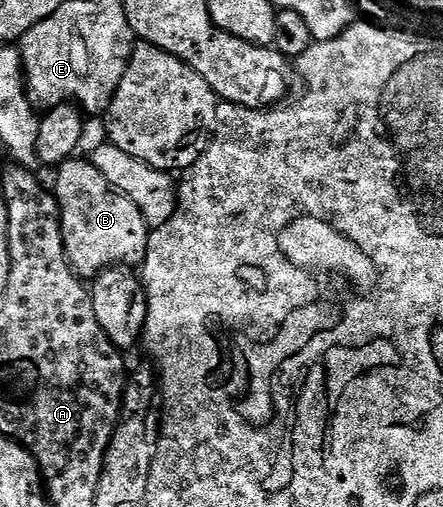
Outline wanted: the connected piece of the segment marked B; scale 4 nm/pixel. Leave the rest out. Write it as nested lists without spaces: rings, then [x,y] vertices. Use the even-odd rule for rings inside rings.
[[[73,157],[59,164],[54,194],[60,206],[64,248],[76,274],[91,281],[111,267],[135,268],[148,252],[150,228],[138,205],[116,191],[87,158]]]

